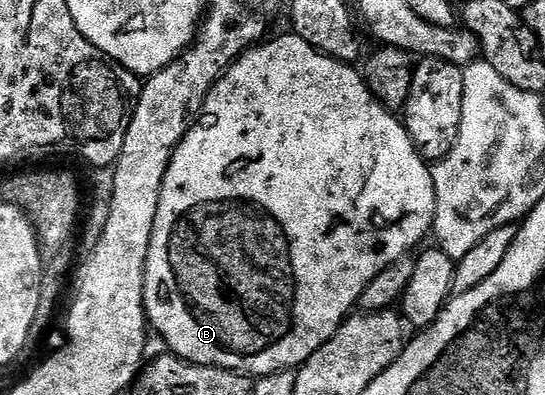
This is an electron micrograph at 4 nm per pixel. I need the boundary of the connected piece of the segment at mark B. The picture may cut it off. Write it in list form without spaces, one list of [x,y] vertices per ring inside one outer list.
[[[292,35],[268,41],[258,43],[248,49],[222,73],[220,79],[213,85],[213,90],[205,96],[205,104],[202,105],[197,120],[186,131],[184,139],[179,142],[177,150],[173,152],[173,157],[167,167],[167,175],[163,179],[163,187],[159,195],[159,211],[155,215],[151,247],[145,264],[145,316],[148,324],[152,328],[154,325],[158,335],[169,344],[166,345],[168,352],[196,365],[215,365],[218,369],[235,369],[238,373],[246,374],[254,379],[266,377],[275,371],[297,369],[304,365],[307,359],[311,359],[311,355],[315,355],[315,351],[319,351],[319,347],[323,347],[323,343],[327,343],[327,339],[331,339],[331,335],[335,335],[335,331],[345,322],[345,318],[354,312],[367,283],[371,283],[371,279],[375,279],[375,275],[379,275],[379,271],[383,271],[383,267],[395,263],[395,259],[412,254],[422,244],[420,241],[425,236],[427,238],[430,236],[435,219],[435,203],[437,202],[430,166],[425,158],[419,156],[417,149],[411,143],[409,132],[405,129],[402,118],[394,115],[375,99],[375,95],[369,90],[369,84],[366,83],[364,76],[358,70],[356,73],[353,70],[356,68],[352,64],[323,55],[315,47],[311,47],[311,43]]]

